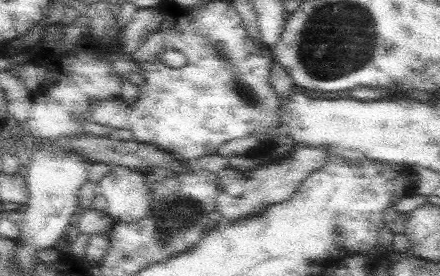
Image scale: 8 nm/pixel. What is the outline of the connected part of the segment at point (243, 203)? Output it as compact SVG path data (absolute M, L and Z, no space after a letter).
M310 144L294 145L294 151L291 156L278 162L265 163L257 166L253 170L241 171L231 167L220 170L219 189L217 197L217 209L227 221L227 223L236 223L246 217L258 215L267 211L270 205L287 202L292 199L301 183L317 169L320 169L328 161L328 151L326 146L314 147Z

